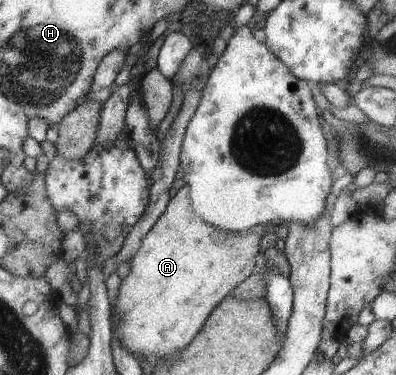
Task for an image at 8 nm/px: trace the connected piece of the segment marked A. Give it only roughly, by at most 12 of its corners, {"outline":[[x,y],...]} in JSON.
{"outline":[[167,201],[120,280],[113,338],[174,359],[252,274],[236,233]]}

